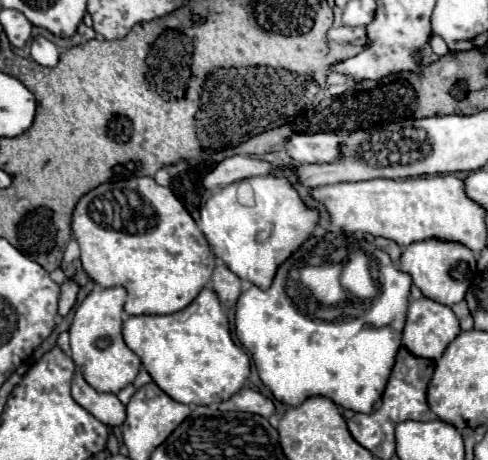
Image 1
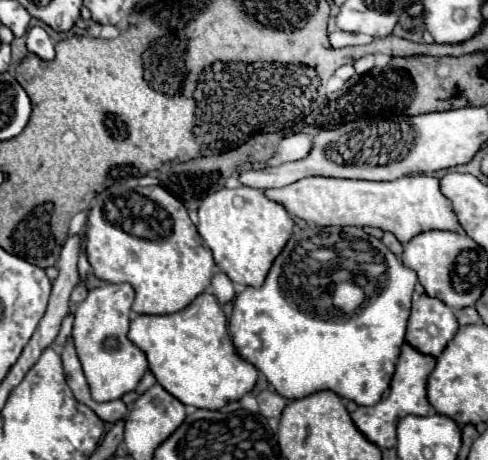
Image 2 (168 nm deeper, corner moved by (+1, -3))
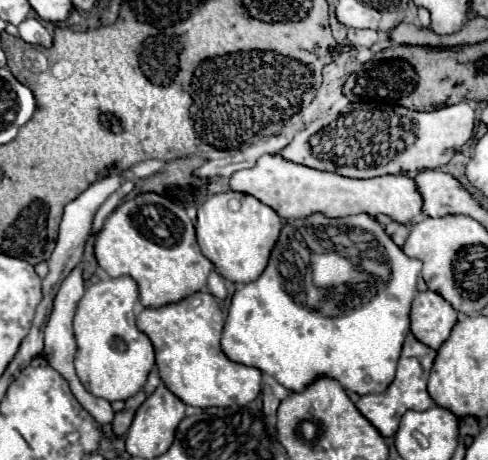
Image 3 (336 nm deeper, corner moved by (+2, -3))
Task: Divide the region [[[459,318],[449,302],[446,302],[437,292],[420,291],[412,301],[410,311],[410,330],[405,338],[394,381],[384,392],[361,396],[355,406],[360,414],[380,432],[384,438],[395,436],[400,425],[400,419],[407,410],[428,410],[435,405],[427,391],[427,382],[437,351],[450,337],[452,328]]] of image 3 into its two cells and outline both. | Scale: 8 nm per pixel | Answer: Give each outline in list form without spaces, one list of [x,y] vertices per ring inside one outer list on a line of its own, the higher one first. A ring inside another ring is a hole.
[[[420,291],[411,305],[411,334],[428,348],[438,351],[450,337],[458,318],[457,310],[437,292]]]
[[[408,333],[402,347],[400,359],[394,381],[389,384],[384,392],[361,396],[355,406],[360,414],[380,432],[384,438],[395,436],[400,425],[400,419],[407,410],[428,410],[435,405],[427,391],[427,382],[432,365],[436,359],[437,351],[416,340],[413,334]]]

